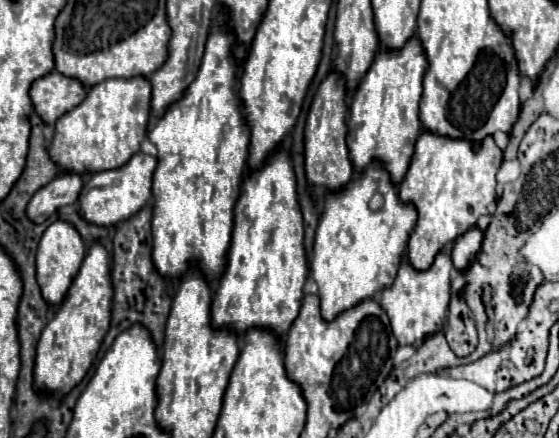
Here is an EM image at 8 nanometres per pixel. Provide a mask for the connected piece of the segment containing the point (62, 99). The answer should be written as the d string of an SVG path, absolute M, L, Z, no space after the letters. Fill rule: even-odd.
M52 71L30 87L30 97L36 113L44 119L44 123L54 125L54 121L66 111L74 109L82 103L88 89L80 79L66 77L58 71Z

